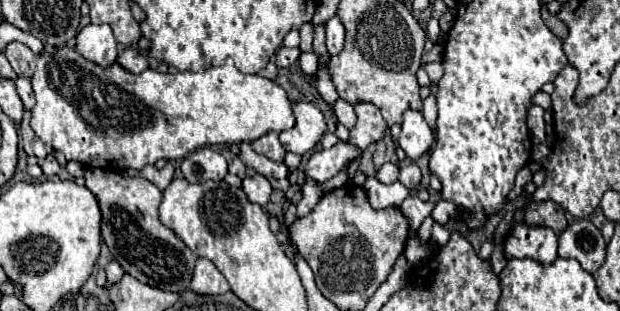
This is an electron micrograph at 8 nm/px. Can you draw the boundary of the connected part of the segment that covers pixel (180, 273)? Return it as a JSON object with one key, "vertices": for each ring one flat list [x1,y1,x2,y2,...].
{"vertices":[[87,169,85,185,97,197,101,209,101,237,109,247,113,259,123,267,125,273,137,281,181,293,191,285,191,273,195,269,197,255,157,217,161,203,161,191,143,177,127,177,105,169]]}

